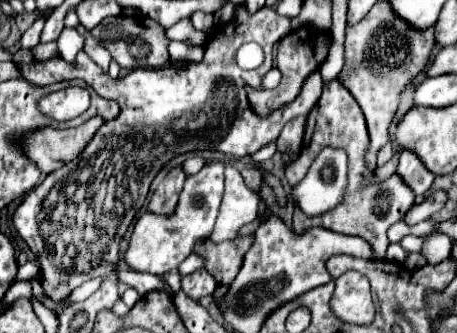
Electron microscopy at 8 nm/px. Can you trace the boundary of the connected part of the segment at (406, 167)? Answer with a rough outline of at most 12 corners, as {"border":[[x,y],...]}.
{"border":[[400,152],[398,174],[414,190],[424,194],[434,182],[434,174],[414,152]]}

